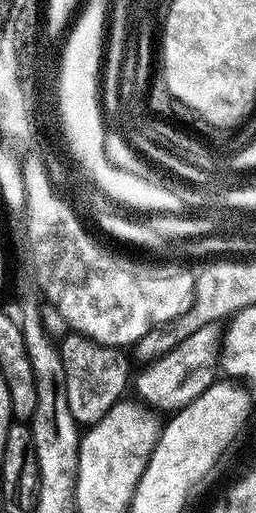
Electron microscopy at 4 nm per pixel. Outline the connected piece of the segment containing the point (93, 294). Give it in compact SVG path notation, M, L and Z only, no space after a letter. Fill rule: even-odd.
M33 165L29 167L28 169L28 178L30 178L30 183L28 184L28 197L33 199L31 203L28 204L28 210L30 211L30 218L31 218L31 235L32 235L32 252L36 254L36 263L37 263L37 268L39 269L40 272L40 281L43 282L43 300L47 302L49 305L54 305L58 307L58 311L62 311L62 316L66 319L66 323L68 324L69 330L73 333L81 333L82 335L86 335L90 339L94 339L98 343L102 343L103 345L115 345L117 347L132 347L135 346L136 341L138 339L142 339L142 335L146 335L146 331L150 331L154 327L158 327L162 323L166 323L170 319L174 319L178 315L182 315L189 307L192 305L192 300L194 299L194 291L196 290L196 273L193 272L193 270L188 270L186 266L184 265L155 265L154 262L152 261L136 261L132 262L130 258L128 257L123 257L122 254L120 253L111 253L110 250L107 249L106 246L104 245L99 245L98 242L95 241L94 238L91 237L90 234L87 233L86 230L84 230L85 222L82 220L81 216L75 212L75 210L72 209L71 205L62 205L60 204L60 201L56 201L55 198L52 198L52 191L53 191L53 186L51 184L48 184L48 179L47 177L43 174L40 173L39 167L34 167Z

